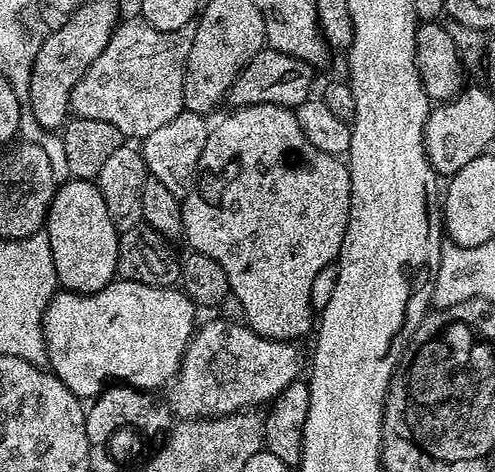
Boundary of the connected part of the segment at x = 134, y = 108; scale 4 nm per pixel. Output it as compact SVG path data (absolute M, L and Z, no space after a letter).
M134 16L127 20L123 19L112 32L111 40L107 43L106 49L91 63L90 67L84 72L82 78L71 92L71 113L77 118L102 120L118 127L123 137L127 139L137 138L137 140L143 140L145 137L152 134L159 127L166 125L170 122L171 118L174 118L178 113L184 110L184 74L185 64L188 61L190 54L190 47L193 46L194 34L196 33L196 27L193 23L182 26L179 30L172 31L160 31L156 27L150 26L143 20L143 17Z

